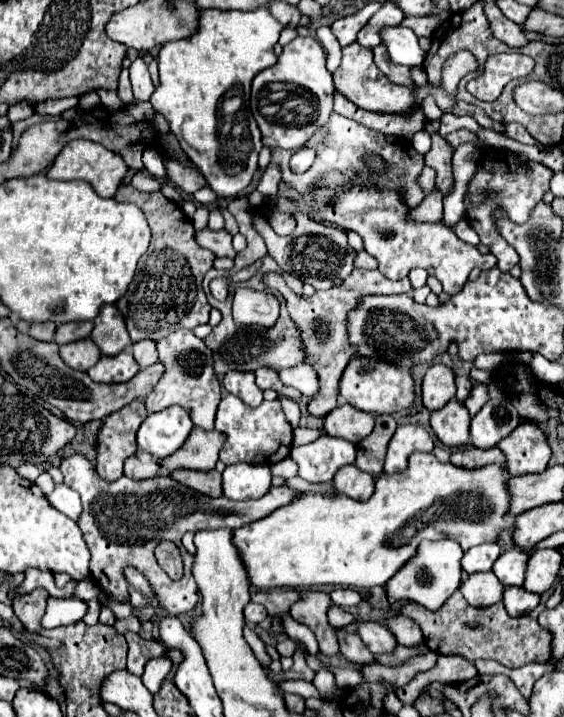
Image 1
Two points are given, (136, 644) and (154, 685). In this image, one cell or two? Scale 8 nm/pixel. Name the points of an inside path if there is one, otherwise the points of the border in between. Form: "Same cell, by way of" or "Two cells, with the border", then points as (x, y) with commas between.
Two cells, with the border (141, 678), (143, 676), (146, 664), (150, 662), (151, 659), (156, 659), (164, 656)

